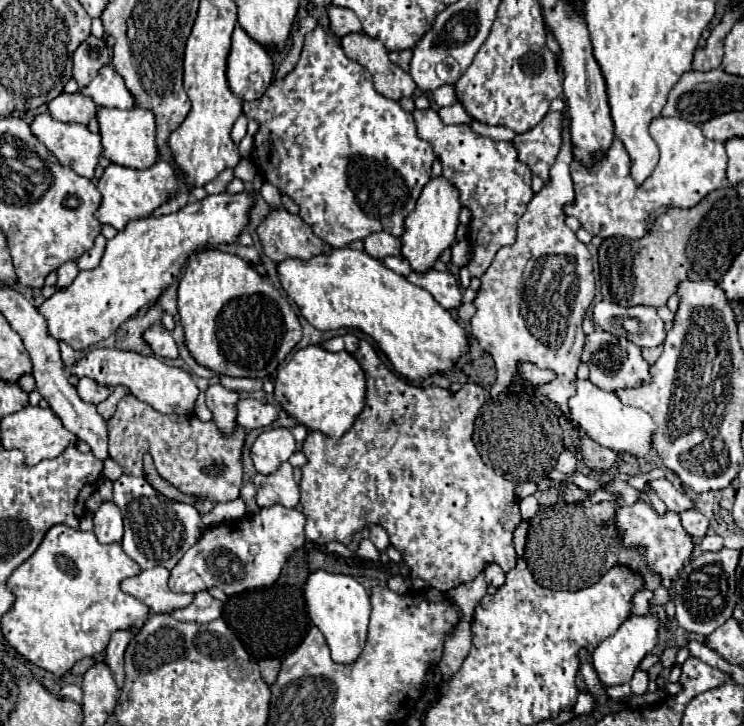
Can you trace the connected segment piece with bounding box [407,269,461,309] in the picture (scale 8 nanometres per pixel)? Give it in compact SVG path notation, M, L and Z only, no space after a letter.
M427 269L423 273L411 273L407 277L411 283L423 287L433 295L433 299L445 309L457 309L461 305L461 291L457 279L447 271Z

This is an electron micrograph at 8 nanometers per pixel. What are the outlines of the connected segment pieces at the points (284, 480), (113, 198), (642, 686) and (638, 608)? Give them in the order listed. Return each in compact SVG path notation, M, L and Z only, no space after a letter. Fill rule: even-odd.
M283 463L275 473L271 475L255 475L257 489L257 505L269 507L269 505L285 505L285 507L297 507L299 505L299 485L293 481L293 467L289 463Z
M163 159L159 163L155 163L155 167L149 167L143 171L111 163L105 169L103 177L97 181L97 189L101 191L101 205L95 211L95 217L101 223L113 225L117 231L121 231L129 221L143 219L153 209L157 209L159 205L169 201L169 197L175 195L177 187L179 187L179 179L175 175L175 169Z
M637 669L635 673L633 673L633 677L631 677L631 689L633 689L633 693L637 693L637 695L643 695L645 691L647 691L647 681L649 681L649 677L647 677L647 673L643 671L643 669Z
M641 589L635 595L635 599L633 599L633 615L645 615L645 613L649 613L649 609L651 609L649 601L651 601L651 597L653 597L653 591Z

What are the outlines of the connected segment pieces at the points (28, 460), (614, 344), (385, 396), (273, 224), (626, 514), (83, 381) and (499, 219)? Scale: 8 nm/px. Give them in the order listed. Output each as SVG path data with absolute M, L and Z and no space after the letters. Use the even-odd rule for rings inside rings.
M25 407L23 411L1 417L1 439L7 449L21 449L25 453L25 465L35 465L43 459L53 459L65 451L65 447L75 445L79 439L71 431L67 431L61 419L47 407Z
M601 329L585 337L581 361L589 367L589 381L605 391L617 391L619 387L635 387L635 383L643 383L643 379L647 379L649 375L649 363L641 357L641 349L635 343L627 339L617 339L615 335L605 333Z
M361 341L359 349L355 351L355 359L359 361L359 365L365 371L367 377L367 403L365 409L361 411L361 415L357 417L357 421L353 423L353 427L341 435L339 439L327 437L321 431L309 431L305 443L301 445L301 451L307 457L307 465L303 467L303 481L301 481L301 505L299 509L307 515L307 525L305 525L305 535L309 541L317 543L317 545L325 545L329 541L339 541L339 543L347 543L355 531L359 531L365 525L371 523L379 523L391 539L391 545L401 553L403 561L409 565L411 569L411 577L413 579L423 579L425 583L429 583L431 587L439 589L439 591L451 591L463 583L473 581L487 563L497 563L503 571L511 571L517 563L517 555L515 555L515 547L513 547L513 529L517 527L517 523L521 521L521 513L519 507L515 503L515 485L511 481L507 481L501 475L495 475L493 469L489 469L475 443L473 443L473 427L475 427L475 417L481 409L481 405L485 403L485 389L477 383L465 383L457 393L451 393L449 389L437 387L437 385L427 385L427 387L417 387L411 385L409 381L405 381L403 377L395 375L375 353L375 349L367 343Z
M283 207L271 209L255 231L263 245L263 253L275 263L287 257L311 259L311 255L319 255L331 249L299 215L291 215Z
M641 499L635 505L621 507L617 511L617 531L623 535L623 541L629 547L631 545L645 547L647 561L653 571L661 573L665 587L671 587L671 581L675 579L675 575L683 567L685 559L689 559L693 553L693 543L691 543L687 531L681 527L679 515L673 511L669 511L667 515L659 515L659 513L655 513L655 509L649 503L641 501Z
M81 377L81 379L79 379L79 385L77 385L79 397L81 397L83 401L87 401L87 403L93 403L93 405L105 401L105 399L111 395L111 391L113 391L111 387L99 385L97 381L93 381L93 379L89 379L89 377Z
M415 109L413 117L417 135L431 143L443 165L443 175L461 191L461 203L471 211L471 261L467 269L471 275L481 277L491 265L495 253L501 247L515 243L517 221L533 197L531 171L527 165L519 163L515 149L507 141L481 137L467 125L445 125L433 109Z

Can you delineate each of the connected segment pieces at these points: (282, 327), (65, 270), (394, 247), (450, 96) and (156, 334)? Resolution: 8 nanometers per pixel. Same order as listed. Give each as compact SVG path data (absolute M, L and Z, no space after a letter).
M205 249L189 257L179 283L179 317L185 329L185 341L191 357L199 365L209 367L219 375L265 379L277 369L277 365L301 339L301 325L287 297L271 287L255 271L255 267L245 263L241 257L223 253L219 249Z
M71 261L71 263L65 263L63 267L59 267L59 279L57 279L57 289L59 287L67 287L67 283L71 283L73 279L75 279L75 275L79 273L79 267L77 267L77 263L75 261Z
M387 231L371 233L363 243L365 243L365 251L369 255L375 255L375 259L383 259L383 257L401 253L401 239L393 237Z
M443 85L439 89L433 91L433 99L439 107L447 107L447 105L455 105L457 97L455 97L455 89L451 85Z
M161 323L159 325L151 325L149 329L145 329L143 331L143 339L153 349L153 353L157 357L163 357L163 359L175 359L177 357L175 339Z

